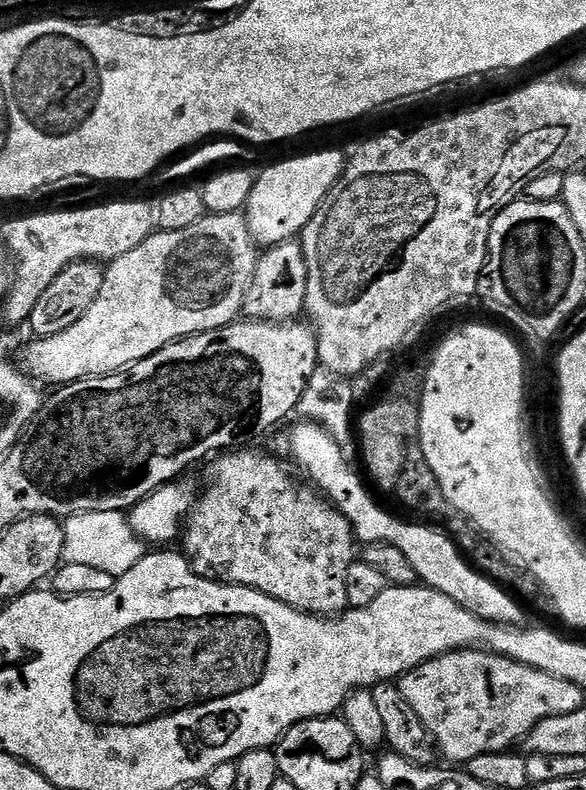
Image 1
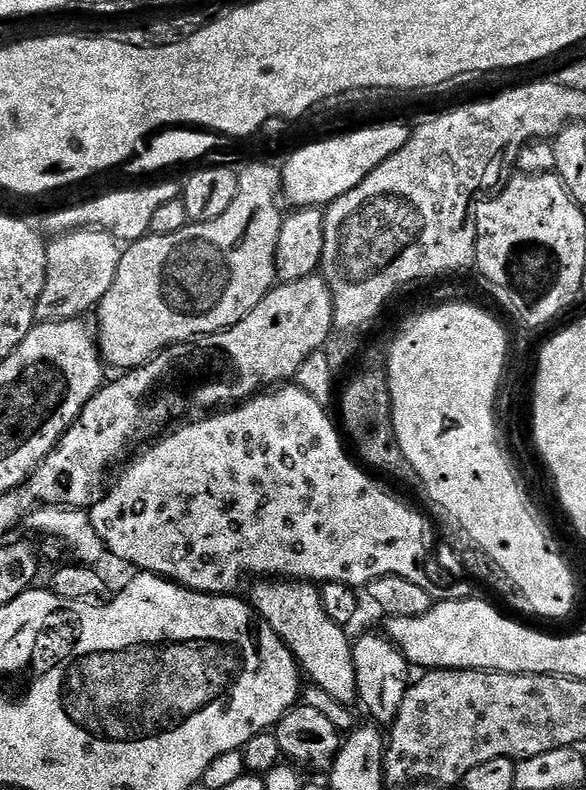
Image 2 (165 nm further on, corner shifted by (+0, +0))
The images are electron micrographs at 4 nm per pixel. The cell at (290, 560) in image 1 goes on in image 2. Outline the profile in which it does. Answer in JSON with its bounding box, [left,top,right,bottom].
[250,578,358,706]

